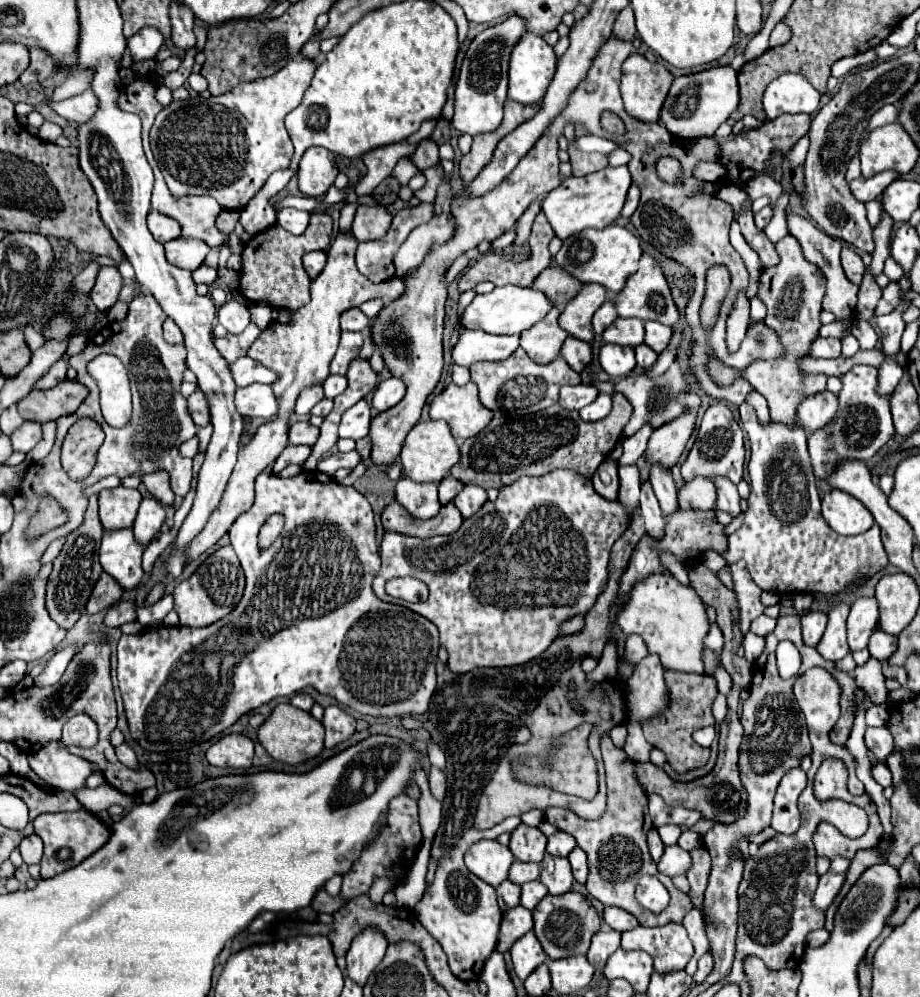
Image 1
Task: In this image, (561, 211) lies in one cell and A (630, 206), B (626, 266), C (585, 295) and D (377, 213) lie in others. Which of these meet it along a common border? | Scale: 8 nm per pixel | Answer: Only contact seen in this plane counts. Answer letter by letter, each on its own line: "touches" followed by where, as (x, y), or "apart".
A: touches (625, 199)
B: touches (586, 228)
C: apart
D: apart

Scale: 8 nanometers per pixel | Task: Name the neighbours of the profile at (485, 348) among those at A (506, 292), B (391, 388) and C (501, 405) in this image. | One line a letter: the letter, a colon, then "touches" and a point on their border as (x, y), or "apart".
A: touches (490, 332)
B: apart
C: touches (494, 360)

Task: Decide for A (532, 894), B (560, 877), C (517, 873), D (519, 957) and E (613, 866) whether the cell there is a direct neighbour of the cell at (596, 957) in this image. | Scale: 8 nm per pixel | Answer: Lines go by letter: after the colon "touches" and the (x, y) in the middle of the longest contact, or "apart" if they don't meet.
A: apart
B: apart
C: apart
D: apart
E: apart

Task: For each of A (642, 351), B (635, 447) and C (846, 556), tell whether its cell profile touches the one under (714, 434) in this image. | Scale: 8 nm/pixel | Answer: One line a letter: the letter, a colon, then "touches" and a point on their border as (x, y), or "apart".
A: apart
B: apart
C: touches (741, 428)

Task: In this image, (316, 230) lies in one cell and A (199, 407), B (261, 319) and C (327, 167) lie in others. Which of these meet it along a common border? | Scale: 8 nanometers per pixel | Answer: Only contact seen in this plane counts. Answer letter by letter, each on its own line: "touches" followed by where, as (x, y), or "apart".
A: apart
B: touches (260, 302)
C: apart

